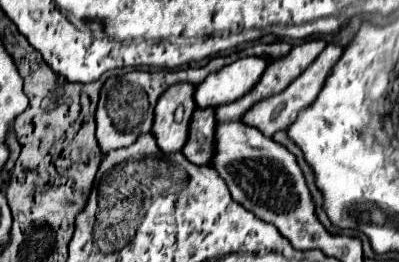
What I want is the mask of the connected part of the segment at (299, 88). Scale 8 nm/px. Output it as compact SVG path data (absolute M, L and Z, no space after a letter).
M328 45L328 47L320 53L320 57L318 57L286 91L282 91L282 93L278 93L278 95L274 95L274 97L268 97L268 99L264 99L264 101L260 101L260 103L256 103L256 105L242 117L242 121L244 121L246 125L258 127L258 129L260 129L264 135L268 135L268 137L272 137L272 135L274 135L276 131L280 131L280 129L286 129L286 125L290 125L290 123L300 115L300 111L308 109L308 105L312 105L312 101L316 101L316 97L318 97L318 93L320 93L320 87L324 87L324 81L330 77L332 67L338 63L338 59L342 57L342 53L344 53L342 47L338 47L338 45Z

